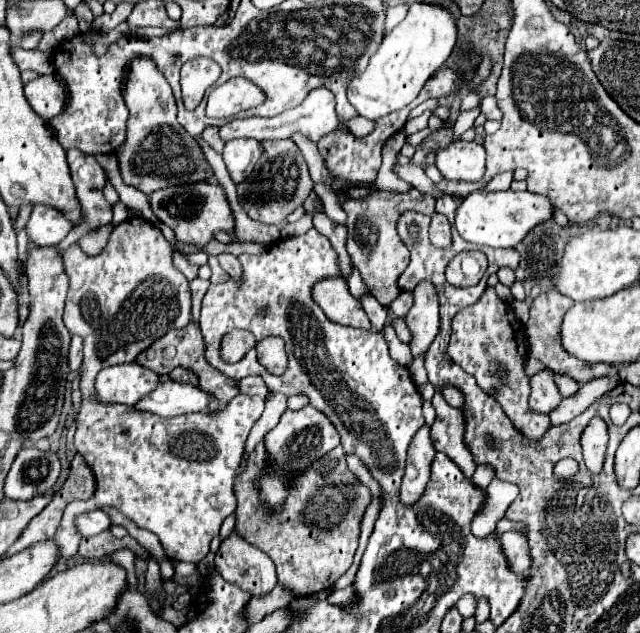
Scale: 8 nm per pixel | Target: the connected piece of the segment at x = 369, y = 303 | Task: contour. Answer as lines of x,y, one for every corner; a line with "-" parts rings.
364,295
364,297
360,299
360,303
362,303
364,311
368,313
368,319
372,321
372,329
380,331
382,325
386,323
386,319
388,319
386,309
384,309
384,307
382,307
382,305
372,297
372,295

